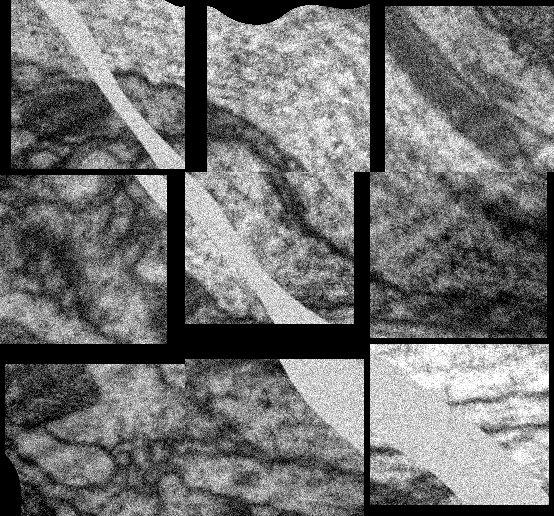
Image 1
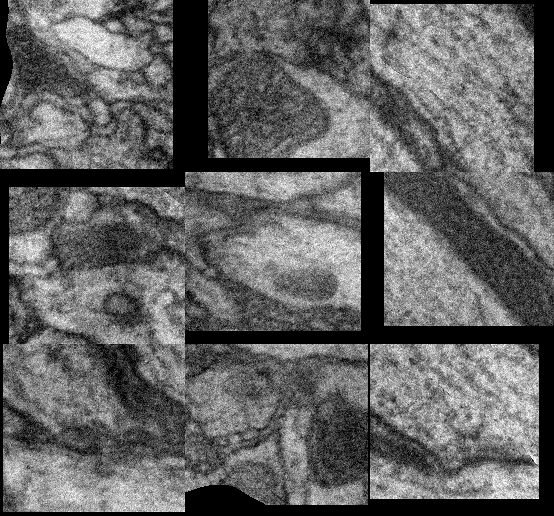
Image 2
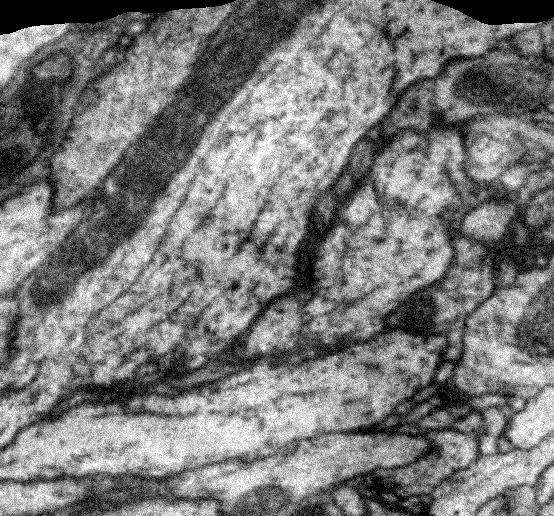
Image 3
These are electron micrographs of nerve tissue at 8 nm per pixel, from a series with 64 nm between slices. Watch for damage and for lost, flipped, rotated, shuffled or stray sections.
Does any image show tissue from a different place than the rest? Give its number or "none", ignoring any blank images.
none

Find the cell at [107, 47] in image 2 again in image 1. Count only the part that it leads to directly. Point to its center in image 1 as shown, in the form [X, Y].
[85, 466]

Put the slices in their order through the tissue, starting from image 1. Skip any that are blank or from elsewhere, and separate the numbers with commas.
1, 3, 2

